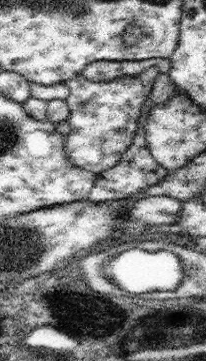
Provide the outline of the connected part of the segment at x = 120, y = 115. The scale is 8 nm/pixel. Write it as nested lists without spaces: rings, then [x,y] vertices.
[[[151,67],[147,71],[144,70],[139,76],[122,76],[111,82],[91,82],[85,74],[78,74],[75,78],[65,82],[69,89],[66,101],[70,113],[67,121],[71,127],[70,133],[64,137],[65,152],[74,166],[97,175],[114,167],[121,160],[123,153],[136,137],[141,106],[151,92],[152,79],[157,76],[157,73],[158,69]]]

